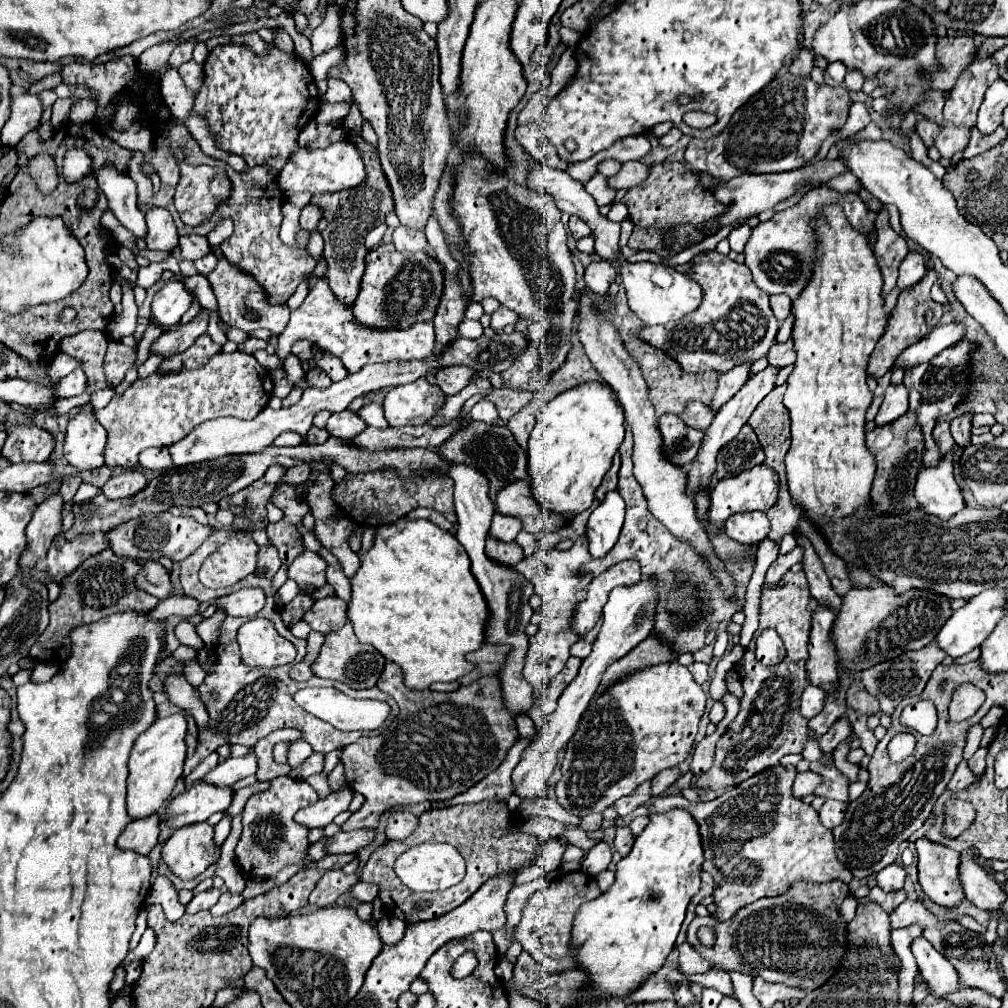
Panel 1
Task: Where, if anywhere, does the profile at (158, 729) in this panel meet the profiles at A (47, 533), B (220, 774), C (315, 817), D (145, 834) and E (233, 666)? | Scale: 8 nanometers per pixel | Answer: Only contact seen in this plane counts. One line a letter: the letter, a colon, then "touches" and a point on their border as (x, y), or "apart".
A: apart
B: apart
C: apart
D: touches (144, 817)
E: touches (183, 766)

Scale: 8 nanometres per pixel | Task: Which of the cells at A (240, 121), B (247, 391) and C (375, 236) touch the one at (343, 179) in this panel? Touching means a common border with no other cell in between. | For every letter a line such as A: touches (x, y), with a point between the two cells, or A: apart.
A: touches (287, 162)
B: apart
C: apart

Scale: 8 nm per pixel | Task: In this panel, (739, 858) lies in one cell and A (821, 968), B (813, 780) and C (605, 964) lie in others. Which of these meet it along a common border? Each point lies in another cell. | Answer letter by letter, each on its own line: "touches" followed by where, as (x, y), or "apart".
A: touches (780, 894)
B: touches (792, 787)
C: touches (700, 837)

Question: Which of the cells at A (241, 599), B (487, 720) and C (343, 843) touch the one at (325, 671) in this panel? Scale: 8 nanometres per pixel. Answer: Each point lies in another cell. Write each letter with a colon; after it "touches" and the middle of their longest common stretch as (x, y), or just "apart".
A: apart
B: touches (381, 672)
C: apart

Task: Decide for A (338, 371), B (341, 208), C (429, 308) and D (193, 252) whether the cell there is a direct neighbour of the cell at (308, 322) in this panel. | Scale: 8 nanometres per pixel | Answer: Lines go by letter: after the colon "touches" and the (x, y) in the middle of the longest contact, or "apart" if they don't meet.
A: touches (337, 357)
B: touches (334, 295)
C: touches (384, 329)
D: apart

